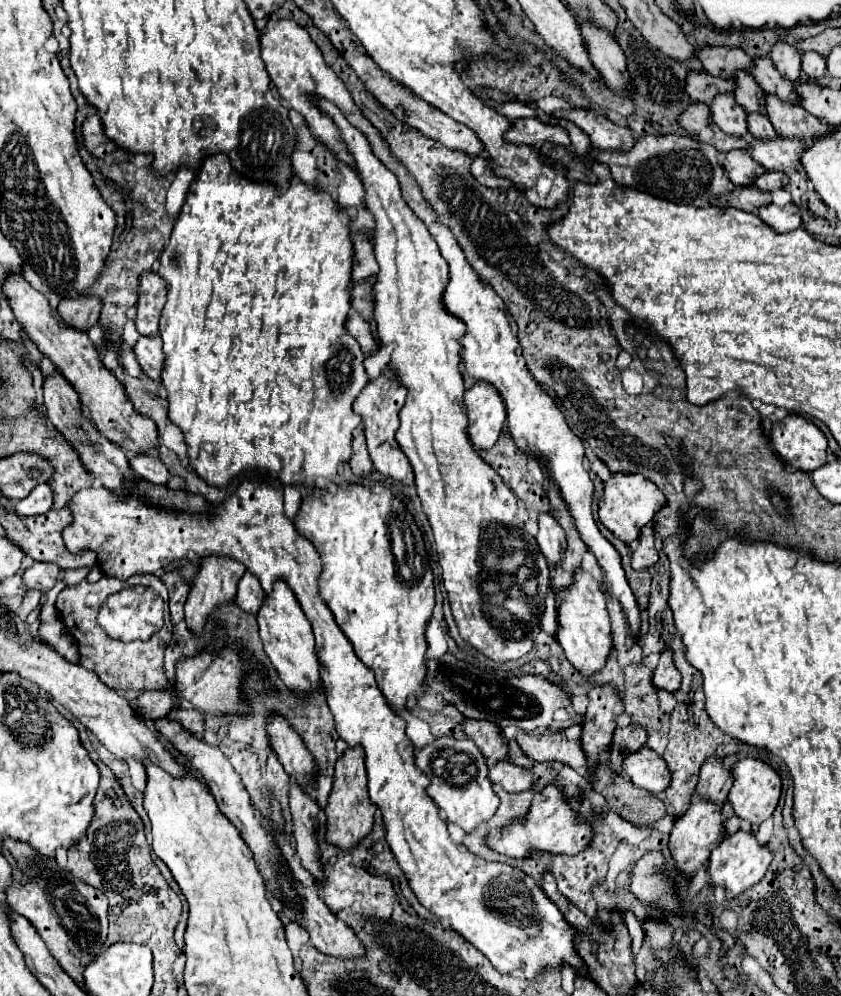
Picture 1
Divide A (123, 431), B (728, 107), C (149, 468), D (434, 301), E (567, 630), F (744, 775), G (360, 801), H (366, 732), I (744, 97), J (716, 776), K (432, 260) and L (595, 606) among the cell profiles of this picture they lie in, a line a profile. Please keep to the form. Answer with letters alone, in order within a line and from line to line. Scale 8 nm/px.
A
B
C
D K
E L
F
G
H
I
J

